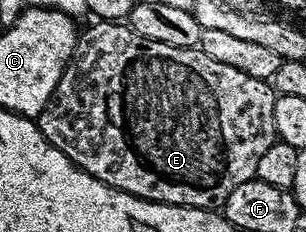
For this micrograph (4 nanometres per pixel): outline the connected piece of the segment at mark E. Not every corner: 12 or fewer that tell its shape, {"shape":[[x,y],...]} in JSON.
{"shape":[[118,20],[36,119],[120,192],[214,210],[273,85]]}

